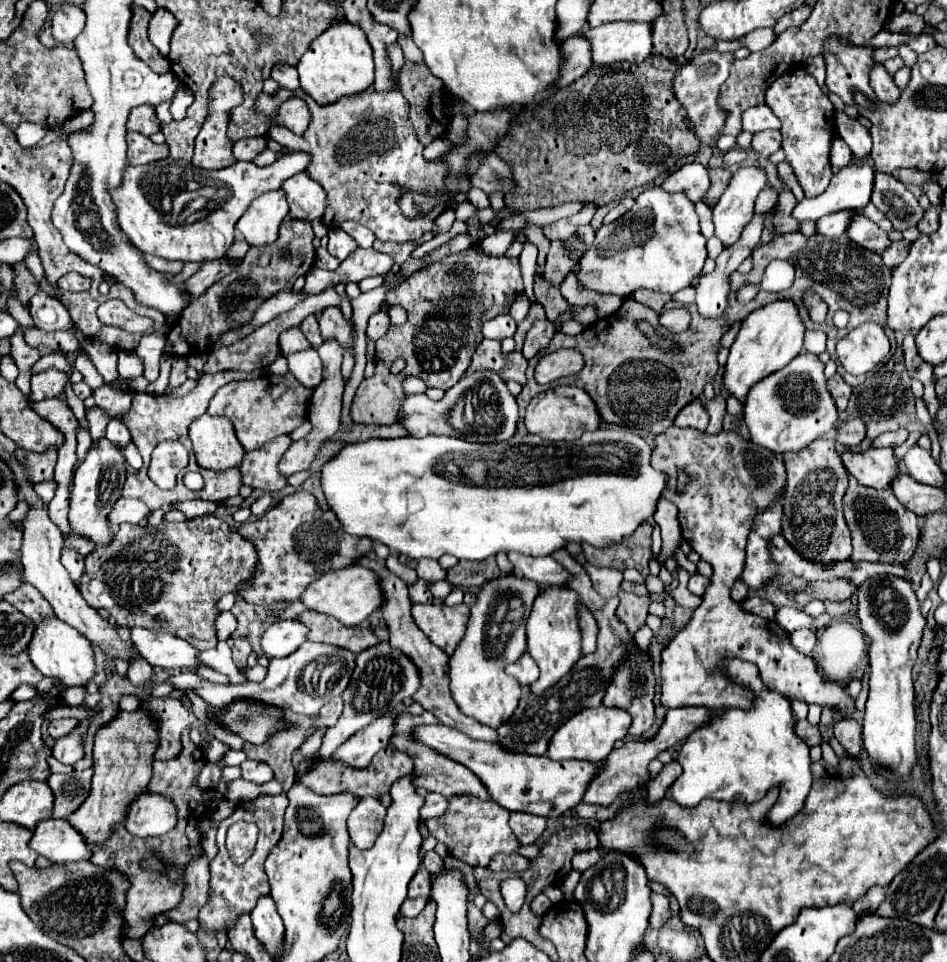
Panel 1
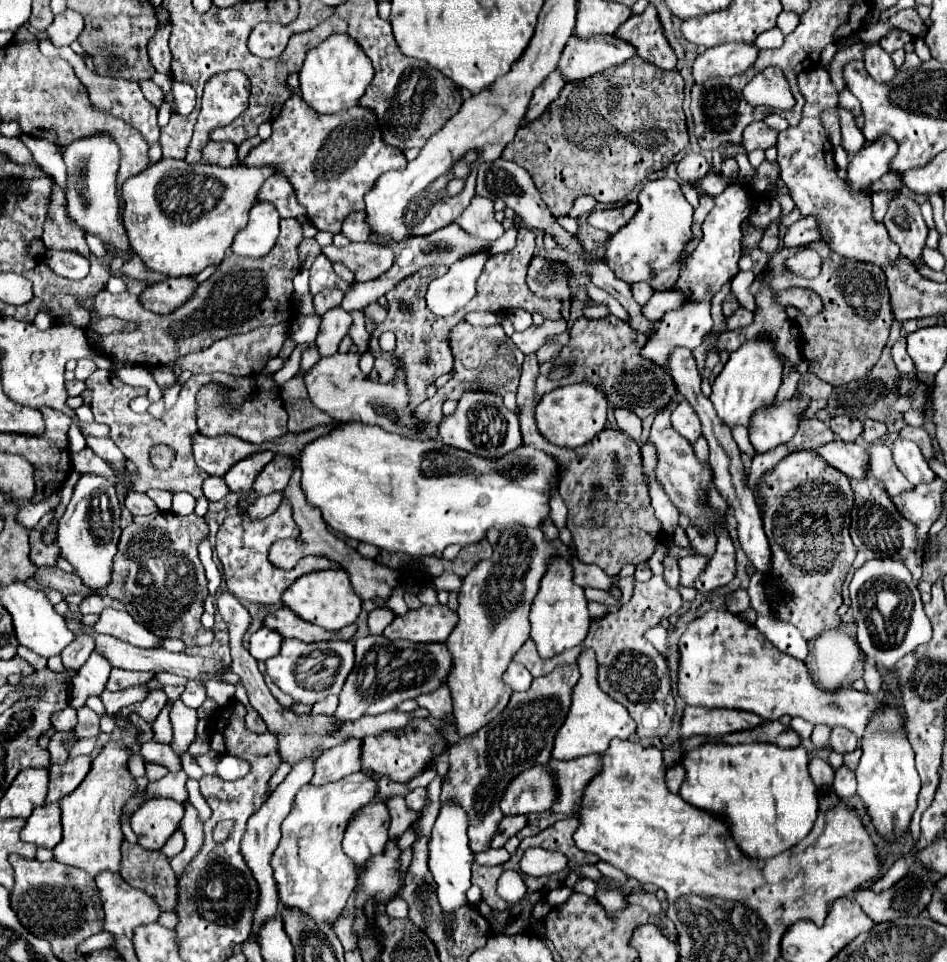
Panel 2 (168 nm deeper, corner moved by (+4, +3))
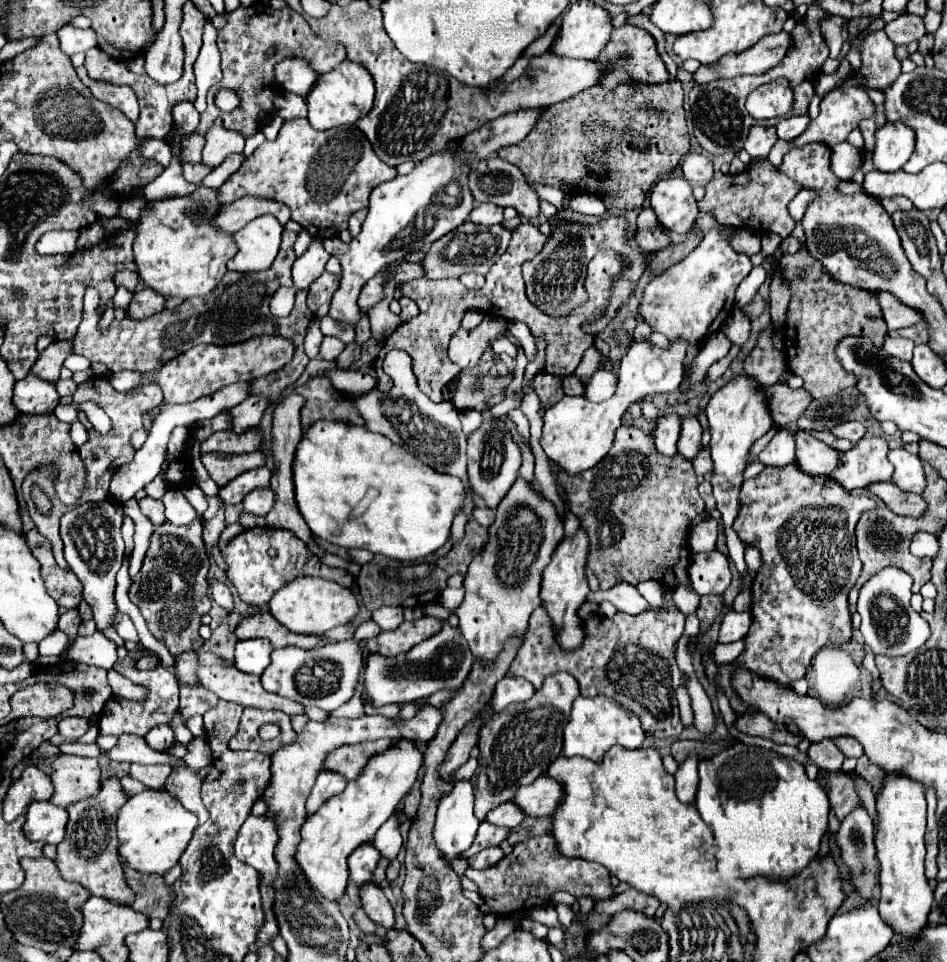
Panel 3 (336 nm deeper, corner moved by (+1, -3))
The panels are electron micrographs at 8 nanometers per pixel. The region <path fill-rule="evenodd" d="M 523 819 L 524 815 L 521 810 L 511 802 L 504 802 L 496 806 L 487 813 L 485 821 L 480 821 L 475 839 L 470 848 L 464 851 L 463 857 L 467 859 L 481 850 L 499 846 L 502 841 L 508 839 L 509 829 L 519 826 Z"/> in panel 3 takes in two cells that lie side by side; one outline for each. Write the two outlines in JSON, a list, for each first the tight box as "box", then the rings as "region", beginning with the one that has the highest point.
[{"box":[485,802,524,829],"region":[[[504,802],[500,806],[496,806],[492,811],[487,813],[485,821],[494,826],[502,826],[502,828],[513,829],[521,824],[524,815],[517,806],[511,802]]]},{"box":[463,821,509,858],"region":[[[480,821],[479,829],[475,839],[473,839],[472,845],[467,851],[464,851],[463,857],[470,858],[481,852],[481,850],[486,850],[486,848],[497,847],[502,841],[508,839],[509,829],[502,828],[502,826],[494,826],[493,824],[488,824],[488,822]]]}]

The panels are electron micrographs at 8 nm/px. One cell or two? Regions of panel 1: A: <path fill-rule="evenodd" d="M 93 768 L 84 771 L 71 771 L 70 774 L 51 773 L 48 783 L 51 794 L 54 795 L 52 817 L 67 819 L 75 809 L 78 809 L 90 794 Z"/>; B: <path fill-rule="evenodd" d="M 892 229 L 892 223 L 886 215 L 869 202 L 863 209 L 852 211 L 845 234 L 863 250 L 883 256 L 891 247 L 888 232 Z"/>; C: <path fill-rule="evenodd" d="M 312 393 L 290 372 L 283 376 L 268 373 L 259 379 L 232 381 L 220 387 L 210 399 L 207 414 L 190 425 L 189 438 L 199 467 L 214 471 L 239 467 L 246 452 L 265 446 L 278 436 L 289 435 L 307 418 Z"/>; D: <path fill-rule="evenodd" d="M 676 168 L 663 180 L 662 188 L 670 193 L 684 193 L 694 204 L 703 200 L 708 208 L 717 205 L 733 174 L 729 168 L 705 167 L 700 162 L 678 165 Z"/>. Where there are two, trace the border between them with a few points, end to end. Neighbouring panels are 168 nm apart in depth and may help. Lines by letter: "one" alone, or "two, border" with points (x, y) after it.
A: one
B: two, border (861, 210), (864, 215), (887, 232)
C: two, border (207, 414), (225, 416), (232, 423), (237, 441), (246, 451)
D: two, border (707, 167), (710, 183), (703, 199)

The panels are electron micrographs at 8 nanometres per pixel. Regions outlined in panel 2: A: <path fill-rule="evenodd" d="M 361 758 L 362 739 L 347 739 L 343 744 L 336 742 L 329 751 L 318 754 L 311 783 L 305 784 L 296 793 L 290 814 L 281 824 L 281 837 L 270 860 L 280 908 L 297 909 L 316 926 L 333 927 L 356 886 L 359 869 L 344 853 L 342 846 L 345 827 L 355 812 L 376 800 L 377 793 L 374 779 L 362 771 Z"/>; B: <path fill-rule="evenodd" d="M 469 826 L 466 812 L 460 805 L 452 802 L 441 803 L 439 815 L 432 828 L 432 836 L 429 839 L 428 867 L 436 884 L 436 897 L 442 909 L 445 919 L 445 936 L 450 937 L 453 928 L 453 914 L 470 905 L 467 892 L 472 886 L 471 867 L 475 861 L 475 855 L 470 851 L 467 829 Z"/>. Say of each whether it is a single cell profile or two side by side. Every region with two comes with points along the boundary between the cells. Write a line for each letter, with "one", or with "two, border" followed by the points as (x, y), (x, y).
A: two, border (361, 771), (351, 773), (338, 781), (323, 784), (310, 783)
B: one

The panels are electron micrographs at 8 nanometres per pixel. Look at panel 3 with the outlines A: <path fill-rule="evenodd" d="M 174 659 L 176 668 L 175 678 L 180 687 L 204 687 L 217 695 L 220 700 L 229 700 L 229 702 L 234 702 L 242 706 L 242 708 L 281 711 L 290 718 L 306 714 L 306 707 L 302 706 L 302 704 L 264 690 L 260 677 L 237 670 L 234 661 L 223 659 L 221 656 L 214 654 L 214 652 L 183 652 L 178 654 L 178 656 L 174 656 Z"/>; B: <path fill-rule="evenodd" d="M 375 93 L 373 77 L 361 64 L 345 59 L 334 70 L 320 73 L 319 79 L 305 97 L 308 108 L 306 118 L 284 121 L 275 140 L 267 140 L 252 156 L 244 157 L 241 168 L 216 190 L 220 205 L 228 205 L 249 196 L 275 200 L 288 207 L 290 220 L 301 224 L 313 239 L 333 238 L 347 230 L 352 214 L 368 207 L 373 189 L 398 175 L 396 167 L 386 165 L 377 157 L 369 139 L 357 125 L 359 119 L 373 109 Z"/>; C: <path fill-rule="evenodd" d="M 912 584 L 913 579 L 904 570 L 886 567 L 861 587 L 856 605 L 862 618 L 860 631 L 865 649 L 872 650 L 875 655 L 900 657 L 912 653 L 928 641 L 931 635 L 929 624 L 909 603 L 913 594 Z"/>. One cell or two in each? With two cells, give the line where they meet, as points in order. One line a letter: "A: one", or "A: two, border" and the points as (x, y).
A: two, border (233, 665), (201, 665), (196, 673), (202, 686)
B: two, border (307, 118), (308, 123), (313, 128), (319, 130), (356, 124)
C: one

